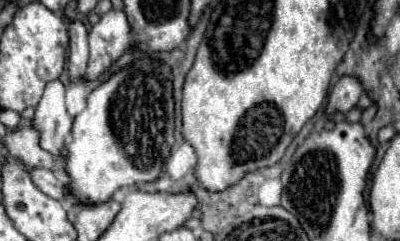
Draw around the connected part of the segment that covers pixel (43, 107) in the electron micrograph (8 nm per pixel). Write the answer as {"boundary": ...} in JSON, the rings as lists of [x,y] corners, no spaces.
{"boundary":[[[51,80],[45,86],[43,98],[37,104],[33,124],[41,132],[43,148],[59,156],[59,148],[65,144],[73,124],[73,118],[67,114],[65,108],[65,86],[61,84],[61,80]]]}

